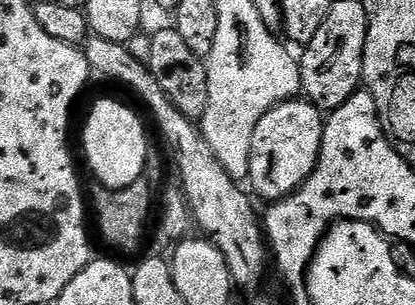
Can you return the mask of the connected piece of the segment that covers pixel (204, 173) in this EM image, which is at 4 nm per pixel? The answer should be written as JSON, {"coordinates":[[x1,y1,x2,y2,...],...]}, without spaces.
{"coordinates":[[88,36,82,46,85,59,96,78,108,77,111,81,120,81,123,85,135,89,135,93,151,108,159,129,163,132,163,141,175,160,177,180,183,186,183,195,187,199,194,224,203,228,202,236,213,242,224,256,231,279,239,289,255,289,263,281,267,269,269,273,269,250,261,224,260,214,251,206,252,198,242,193,237,182,217,161,209,143,205,143,203,130,192,118,181,115,177,107,161,91,147,66,141,59,129,55,126,44,100,37]]}

